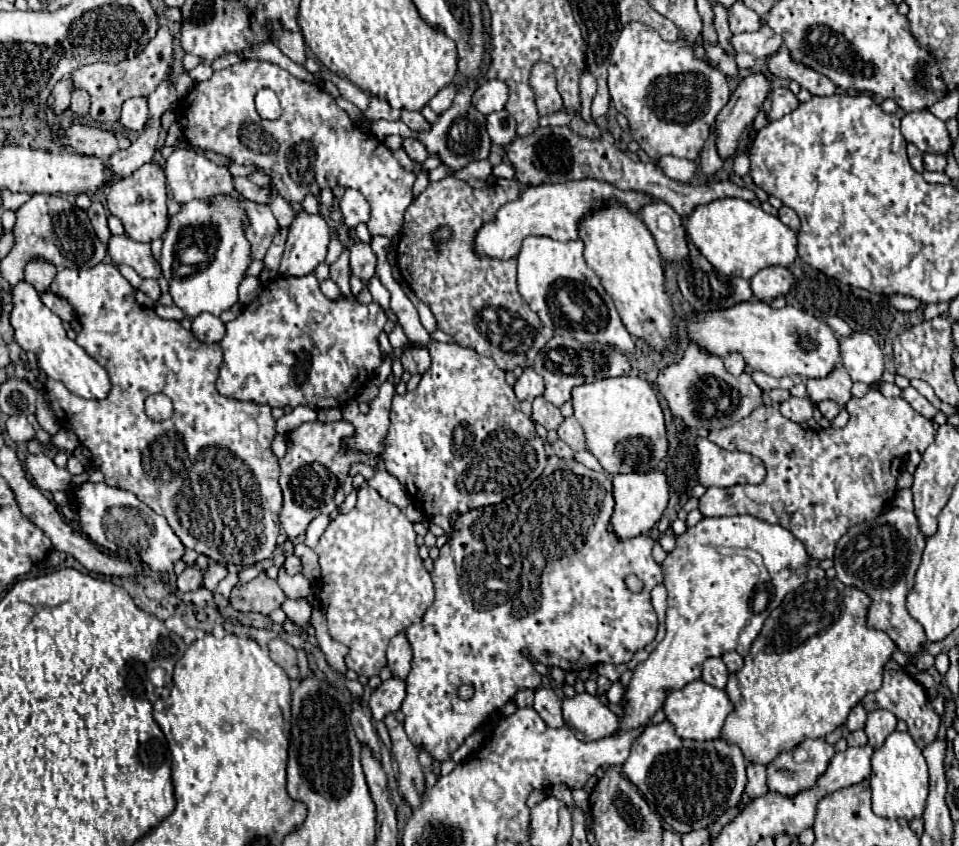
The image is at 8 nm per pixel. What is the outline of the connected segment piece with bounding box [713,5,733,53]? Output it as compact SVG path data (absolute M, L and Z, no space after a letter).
M715 5L713 13L715 13L715 29L719 35L719 45L721 45L721 49L725 49L725 53L733 53L733 47L729 45L729 37L733 37L733 33L727 23L727 13L721 5Z

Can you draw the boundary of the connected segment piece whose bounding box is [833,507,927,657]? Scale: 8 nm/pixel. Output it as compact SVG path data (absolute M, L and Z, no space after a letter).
M893 507L889 513L879 515L873 521L865 521L849 529L847 537L841 537L835 549L835 571L843 585L853 585L865 591L871 599L867 625L885 631L899 651L909 657L917 657L925 651L925 631L909 615L905 599L911 593L915 581L915 571L921 563L921 553L925 549L925 537L919 533L917 517L913 511Z

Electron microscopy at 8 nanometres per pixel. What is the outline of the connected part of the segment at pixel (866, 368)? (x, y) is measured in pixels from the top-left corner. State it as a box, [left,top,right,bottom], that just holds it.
[839,331,885,385]

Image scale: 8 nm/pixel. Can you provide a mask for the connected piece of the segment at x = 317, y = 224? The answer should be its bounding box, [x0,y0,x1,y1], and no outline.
[279,211,329,277]

